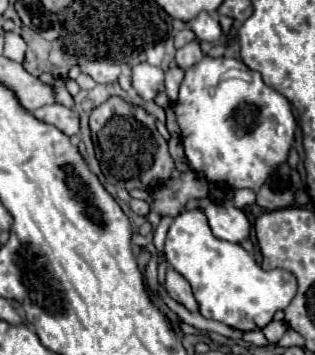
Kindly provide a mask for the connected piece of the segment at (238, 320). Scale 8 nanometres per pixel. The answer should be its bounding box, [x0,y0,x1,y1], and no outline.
[165,209,297,331]

